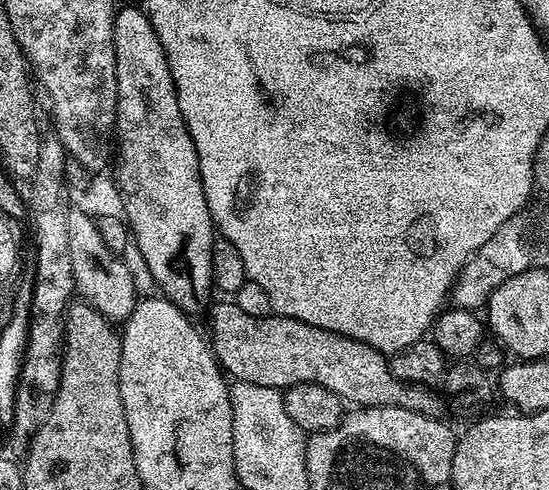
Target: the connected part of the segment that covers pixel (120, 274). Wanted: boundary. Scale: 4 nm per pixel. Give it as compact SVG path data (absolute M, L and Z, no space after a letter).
M70 210L68 216L68 246L72 254L72 274L77 295L95 308L104 319L125 322L136 303L132 275L121 255L107 247L99 221L93 215Z

